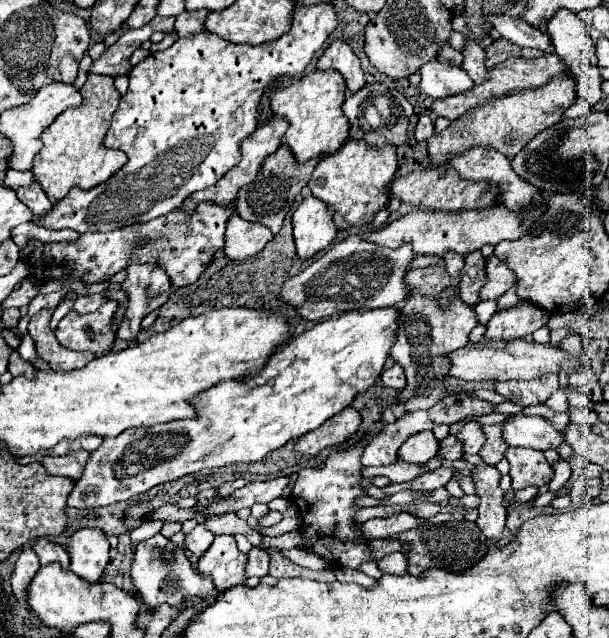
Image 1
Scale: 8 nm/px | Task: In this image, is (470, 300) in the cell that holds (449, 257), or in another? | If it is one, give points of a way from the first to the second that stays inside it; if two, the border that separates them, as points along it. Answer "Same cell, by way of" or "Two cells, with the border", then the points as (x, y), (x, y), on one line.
Two cells, with the border (457, 285), (459, 283), (459, 280), (461, 280), (461, 270), (463, 270), (463, 266), (465, 266), (465, 255)

